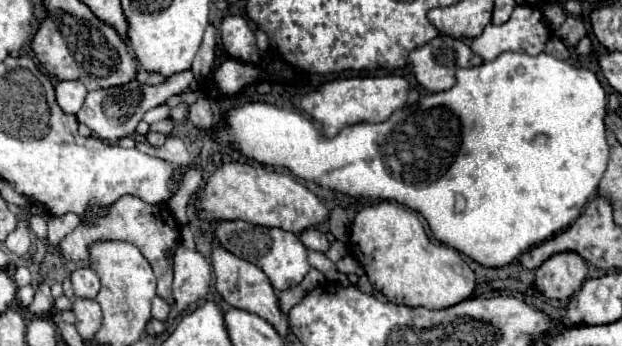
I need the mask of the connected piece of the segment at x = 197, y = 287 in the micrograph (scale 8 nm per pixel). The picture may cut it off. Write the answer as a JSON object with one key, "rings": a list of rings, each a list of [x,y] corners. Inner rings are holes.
{"rings":[[[188,227],[180,231],[180,245],[174,255],[174,305],[170,315],[176,317],[190,303],[204,299],[208,293],[212,269],[210,263],[196,251],[194,235]]]}

